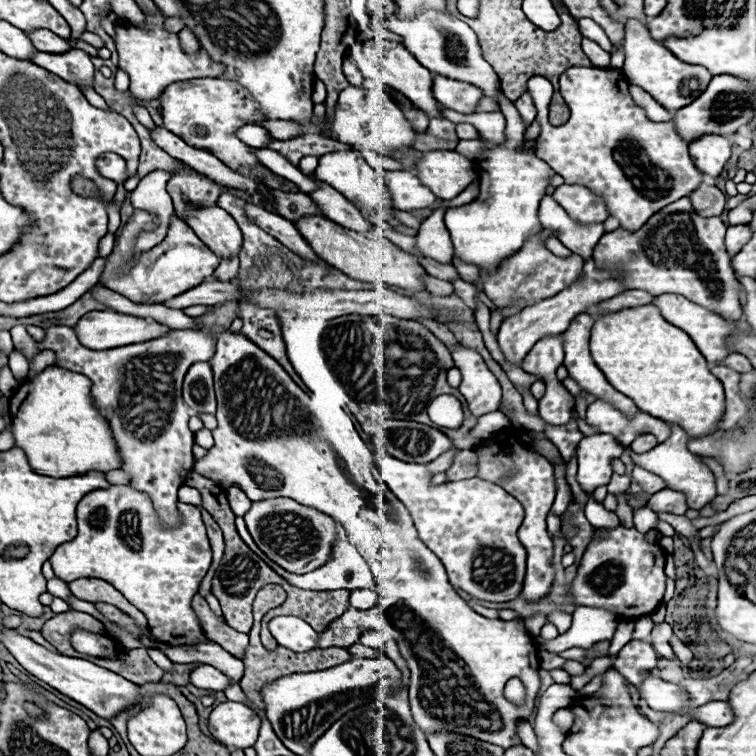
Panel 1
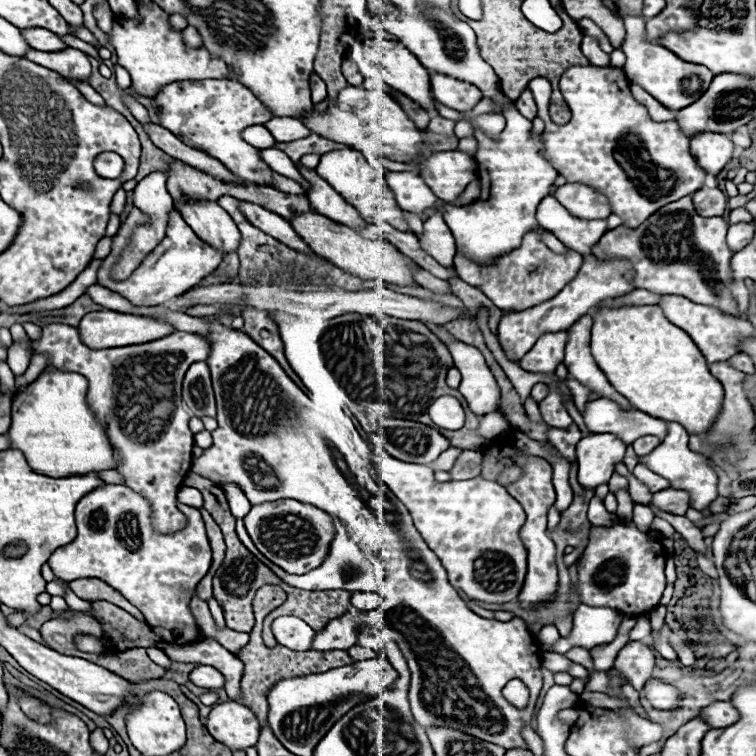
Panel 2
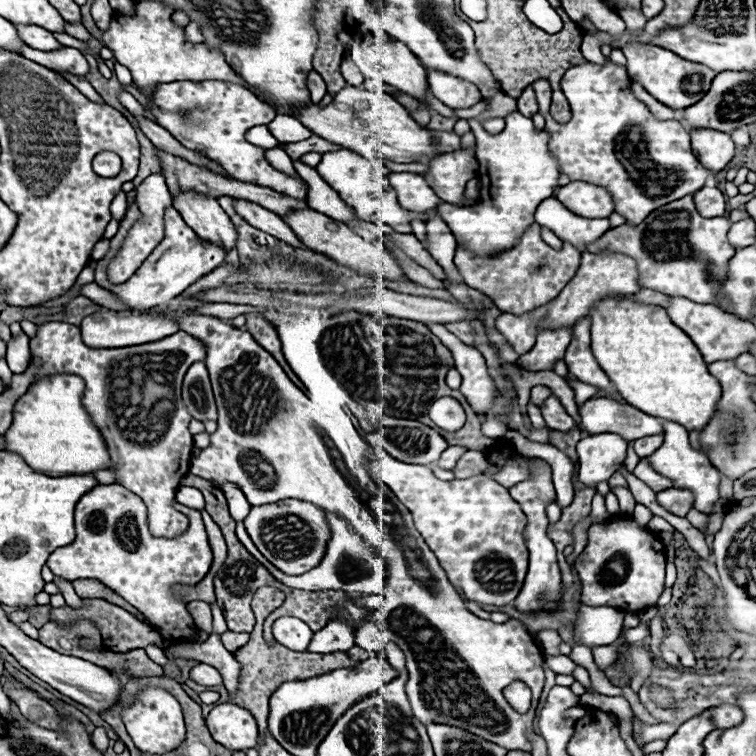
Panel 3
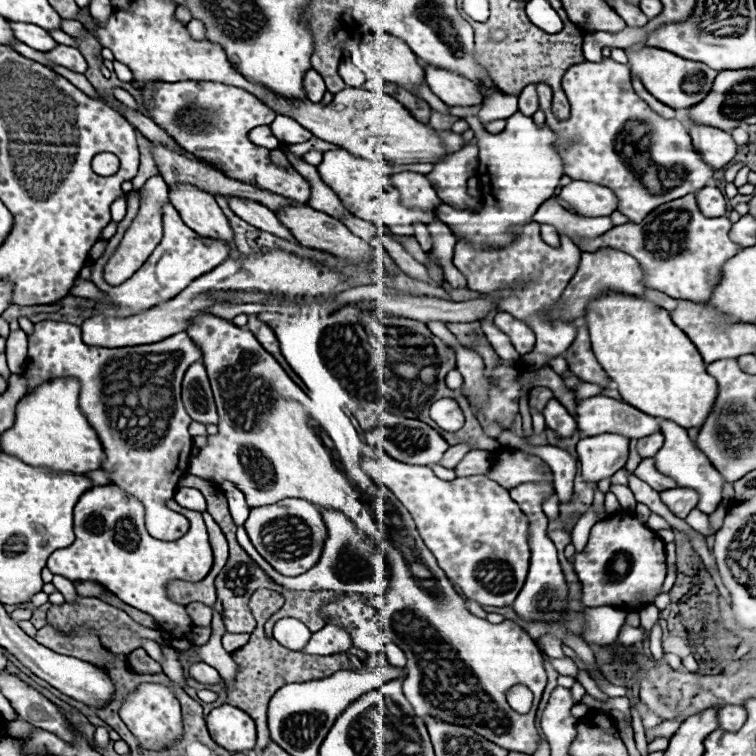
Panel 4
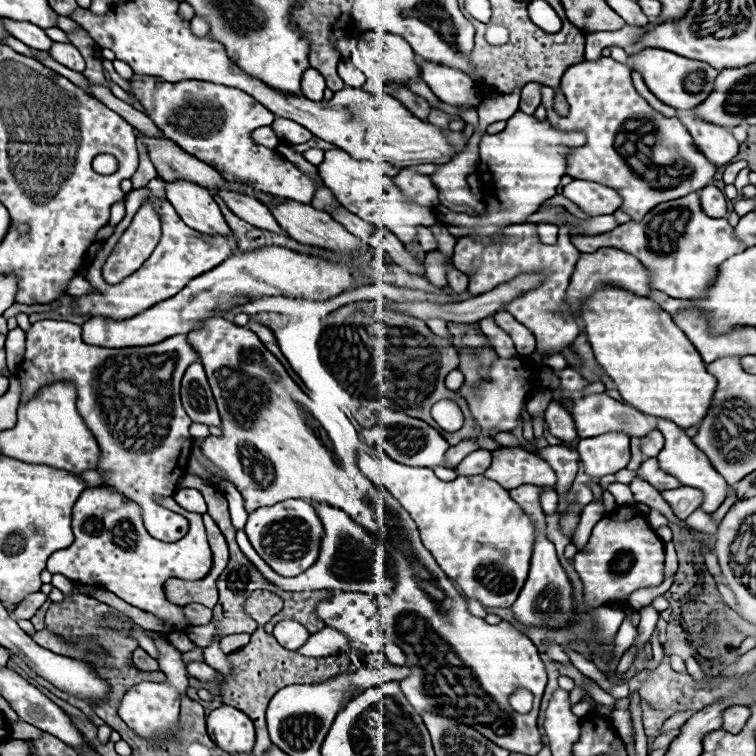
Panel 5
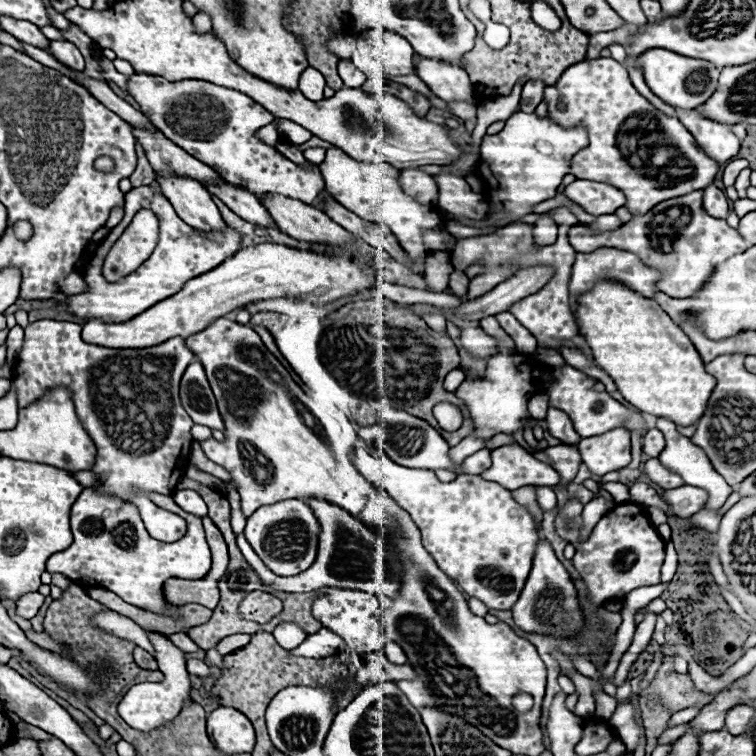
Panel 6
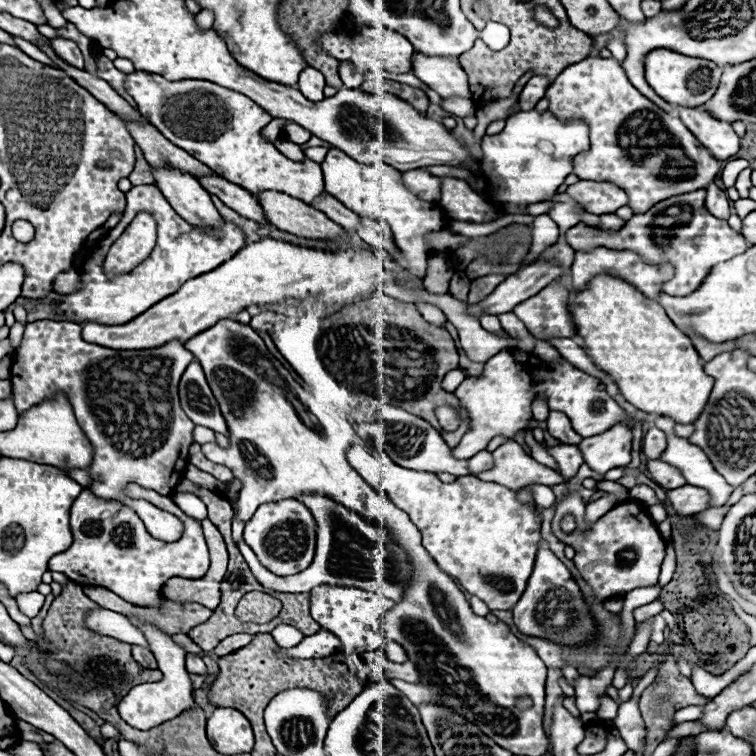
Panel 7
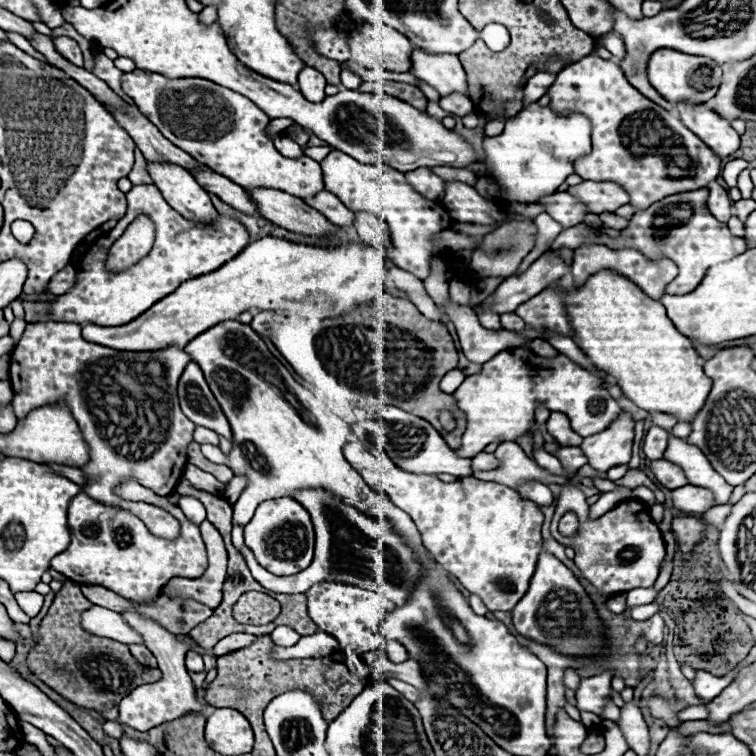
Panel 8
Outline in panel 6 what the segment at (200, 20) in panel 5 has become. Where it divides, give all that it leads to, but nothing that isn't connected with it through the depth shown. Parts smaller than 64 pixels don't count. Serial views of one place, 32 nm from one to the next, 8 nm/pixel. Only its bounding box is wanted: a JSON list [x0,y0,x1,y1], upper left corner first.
[192,12,212,34]

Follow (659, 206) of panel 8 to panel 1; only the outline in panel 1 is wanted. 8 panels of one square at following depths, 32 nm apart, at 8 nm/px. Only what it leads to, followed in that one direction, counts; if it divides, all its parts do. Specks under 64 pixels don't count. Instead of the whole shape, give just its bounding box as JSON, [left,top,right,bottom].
[592,196,742,320]

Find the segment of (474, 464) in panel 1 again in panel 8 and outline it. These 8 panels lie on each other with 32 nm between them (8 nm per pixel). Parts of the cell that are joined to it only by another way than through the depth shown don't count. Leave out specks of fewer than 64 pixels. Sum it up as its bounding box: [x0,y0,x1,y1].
[472,452,500,470]

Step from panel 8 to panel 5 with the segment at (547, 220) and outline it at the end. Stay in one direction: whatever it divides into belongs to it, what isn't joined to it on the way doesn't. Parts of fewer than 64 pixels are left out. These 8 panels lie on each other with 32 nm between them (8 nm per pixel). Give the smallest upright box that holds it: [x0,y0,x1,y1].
[538,222,558,244]

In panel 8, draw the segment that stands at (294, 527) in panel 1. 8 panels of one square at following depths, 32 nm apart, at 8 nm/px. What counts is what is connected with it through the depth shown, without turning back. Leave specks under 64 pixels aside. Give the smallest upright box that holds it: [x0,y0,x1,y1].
[244,498,314,576]

